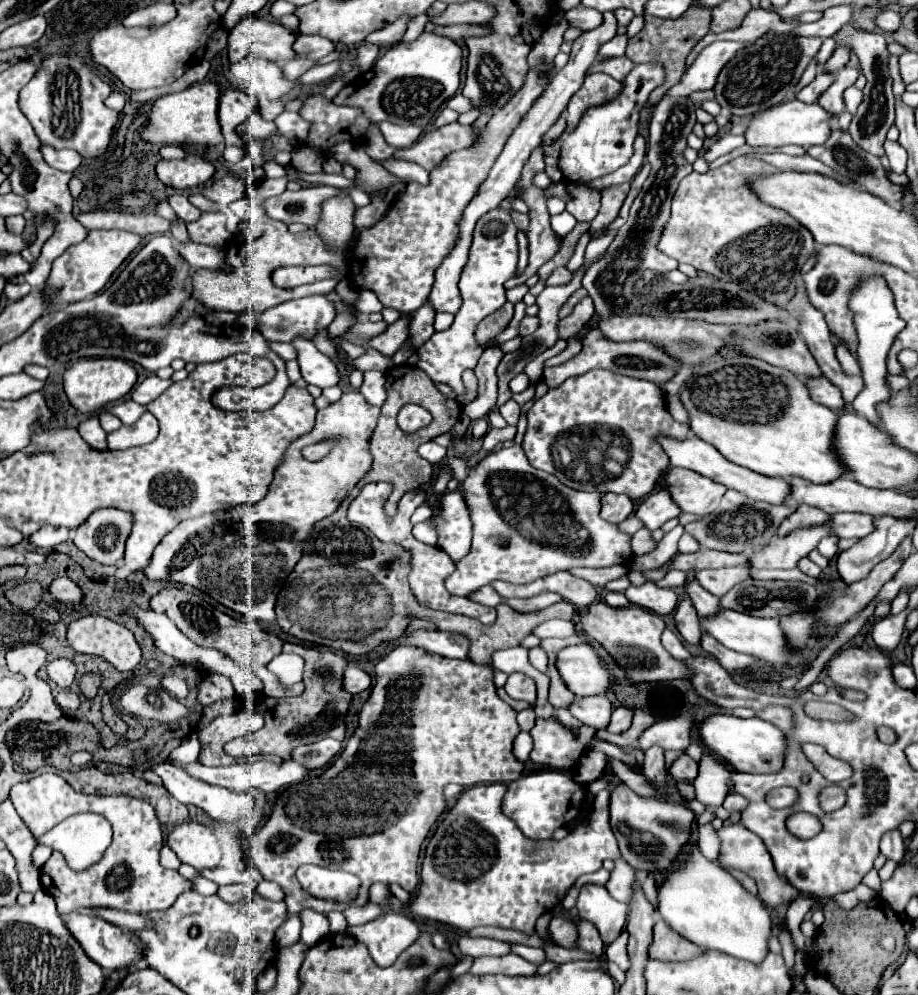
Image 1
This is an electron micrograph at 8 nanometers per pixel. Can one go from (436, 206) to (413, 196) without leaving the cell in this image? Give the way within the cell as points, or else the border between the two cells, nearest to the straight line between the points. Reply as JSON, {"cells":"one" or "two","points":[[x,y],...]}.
{"cells":"one","points":[[423,202]]}

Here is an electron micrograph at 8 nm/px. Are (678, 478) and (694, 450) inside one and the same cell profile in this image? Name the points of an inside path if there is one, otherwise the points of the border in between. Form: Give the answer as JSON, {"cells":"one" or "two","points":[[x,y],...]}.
{"cells":"two","points":[[670,466],[698,472],[719,484],[724,484],[728,489]]}

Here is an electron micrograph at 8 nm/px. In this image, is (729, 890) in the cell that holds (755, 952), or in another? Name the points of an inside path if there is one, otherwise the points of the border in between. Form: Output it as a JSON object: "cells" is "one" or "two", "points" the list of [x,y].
{"cells":"one","points":[[743,921]]}

